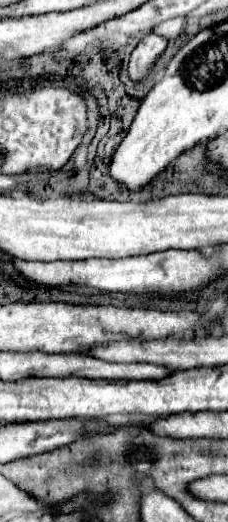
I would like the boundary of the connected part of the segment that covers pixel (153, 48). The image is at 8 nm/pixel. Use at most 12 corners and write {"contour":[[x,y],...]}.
{"contour":[[147,34],[129,60],[131,82],[145,80],[167,48],[165,38]]}

